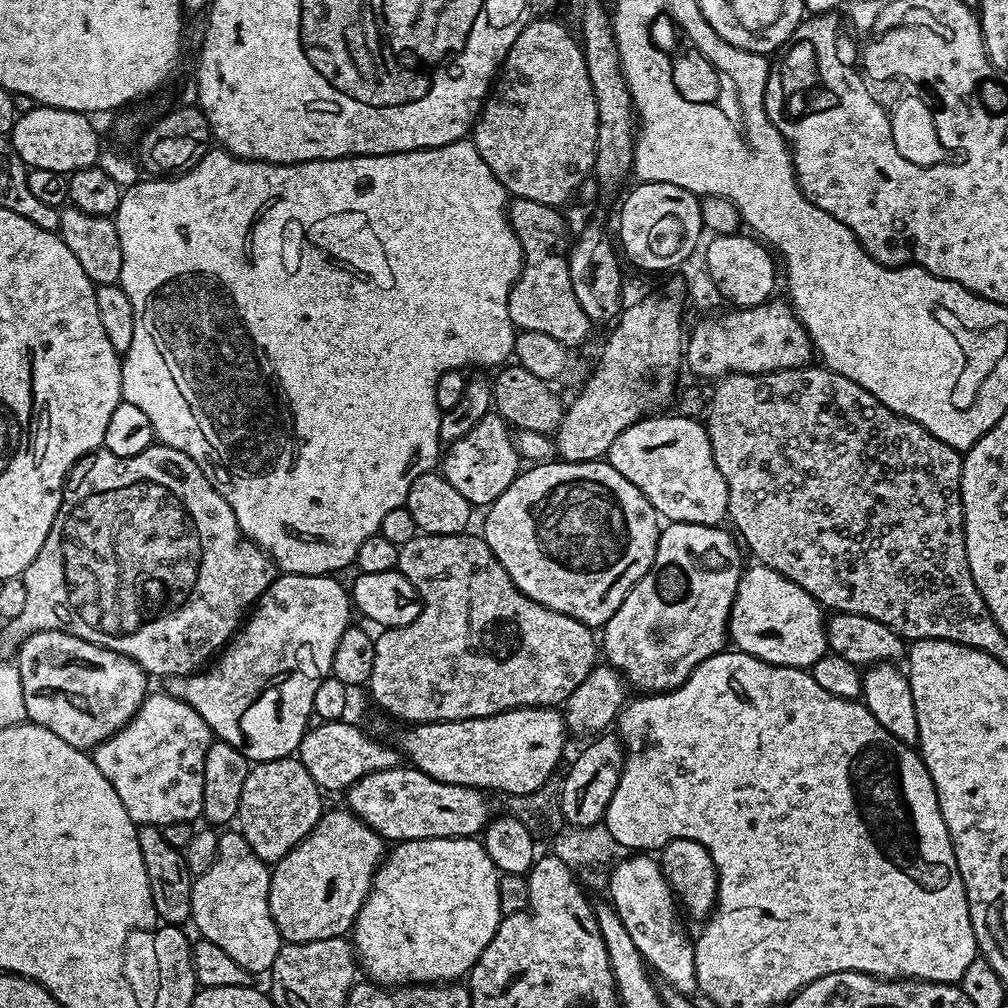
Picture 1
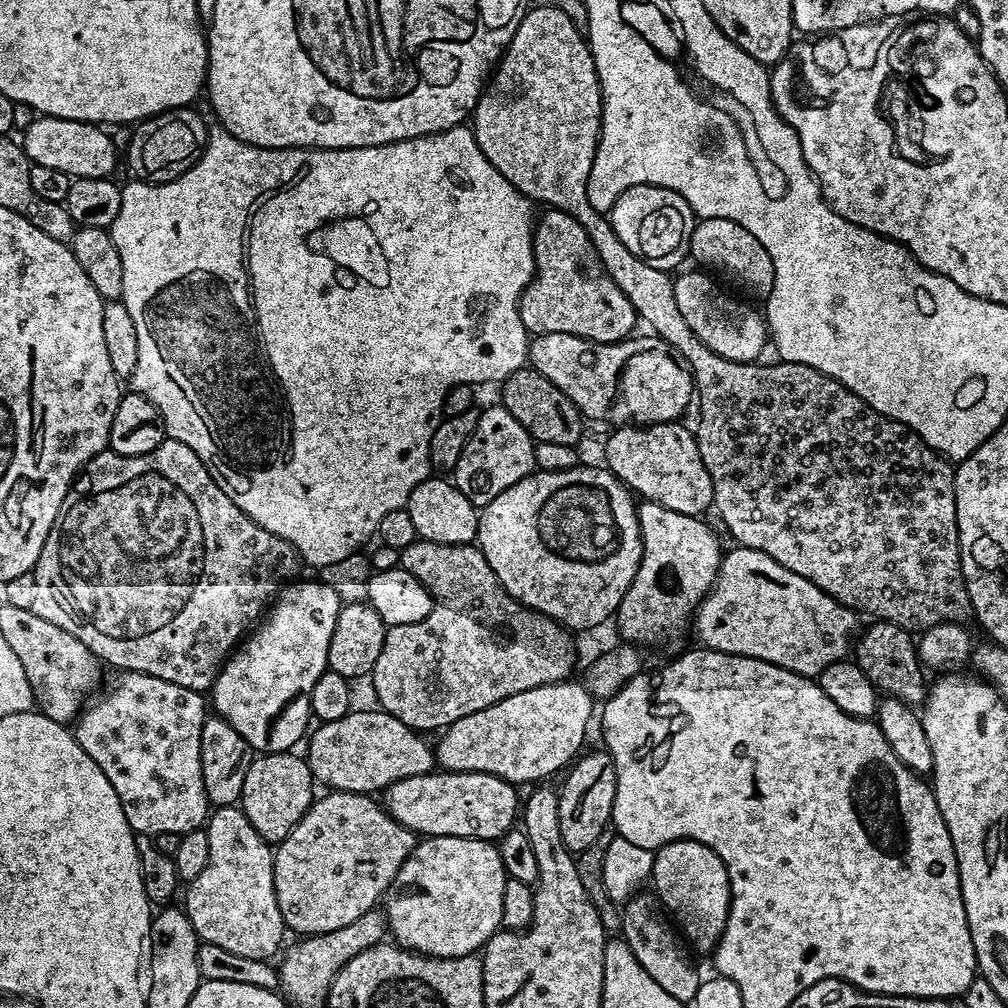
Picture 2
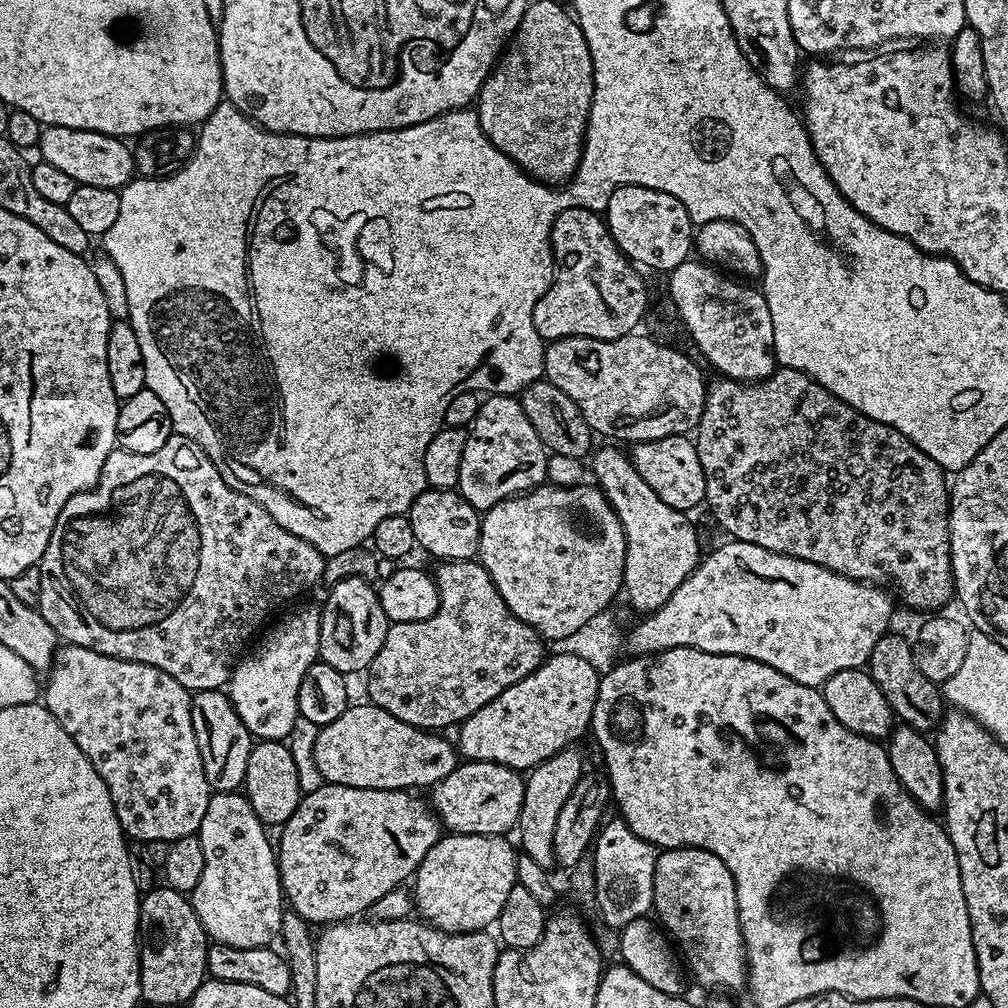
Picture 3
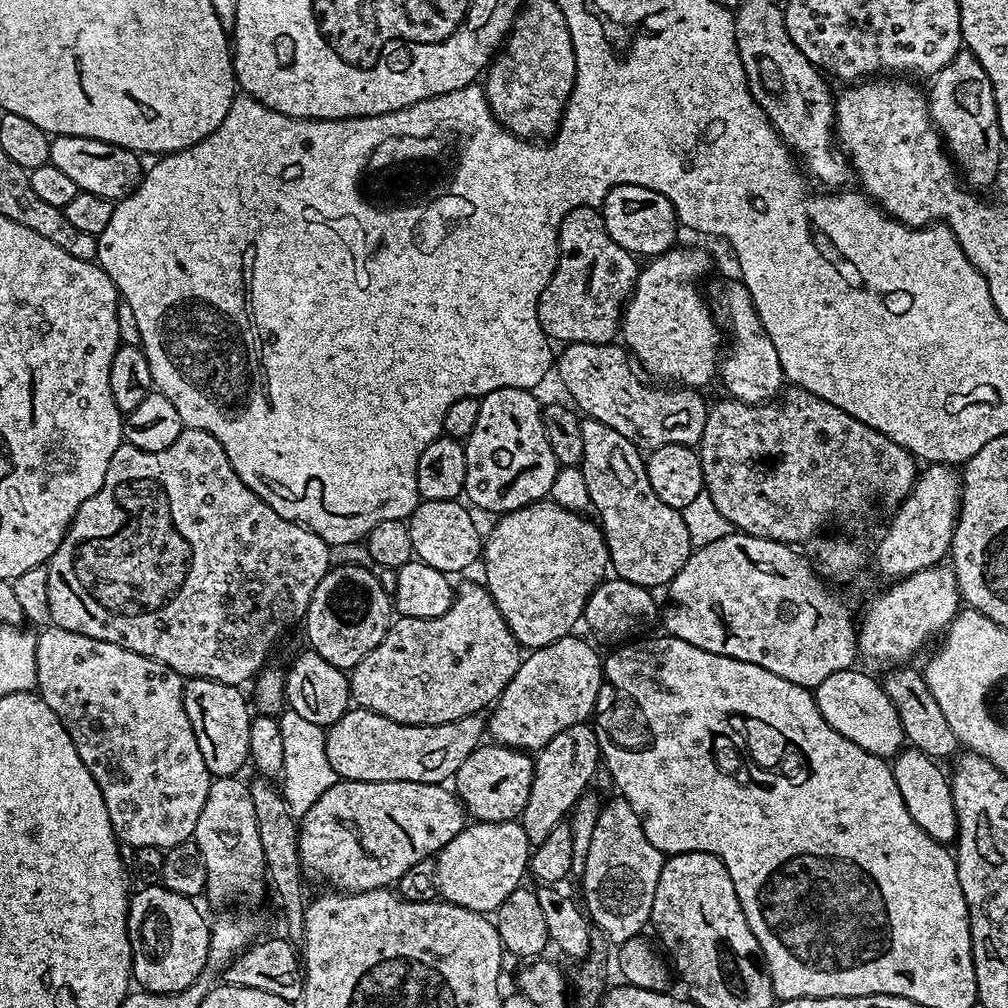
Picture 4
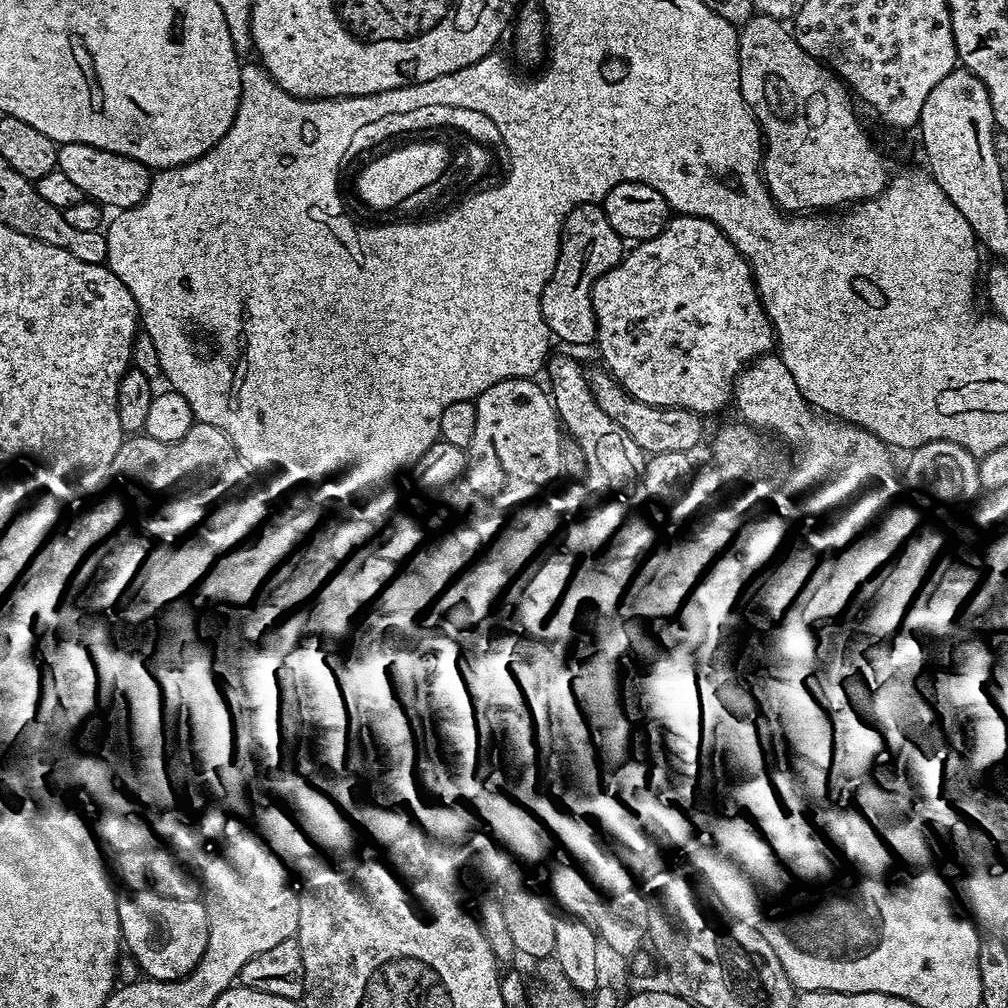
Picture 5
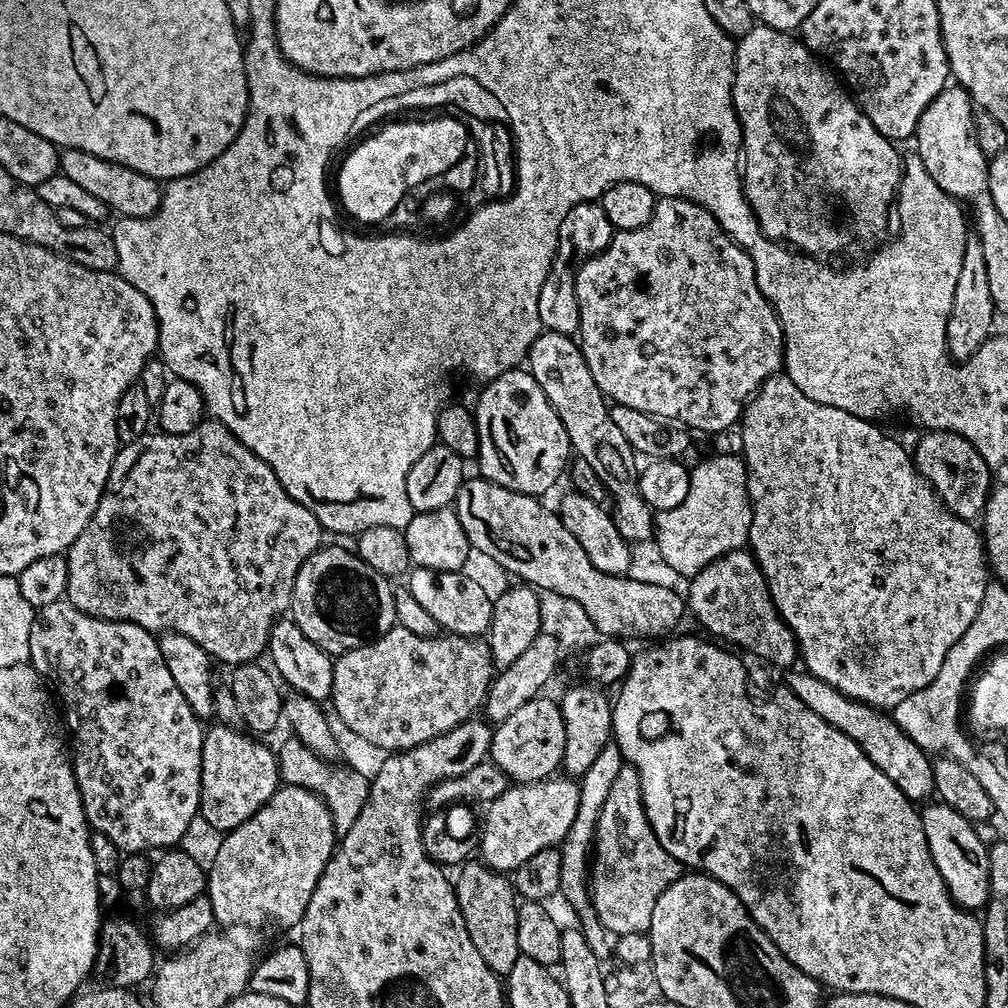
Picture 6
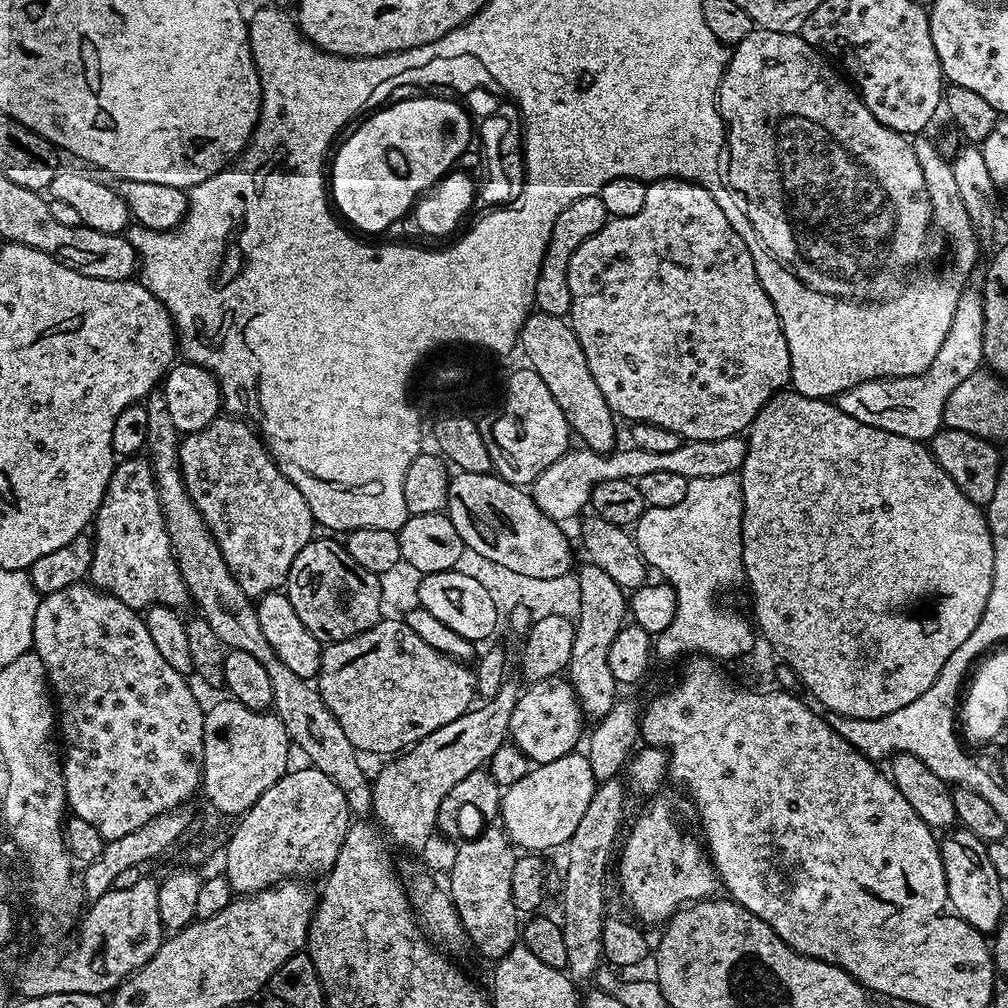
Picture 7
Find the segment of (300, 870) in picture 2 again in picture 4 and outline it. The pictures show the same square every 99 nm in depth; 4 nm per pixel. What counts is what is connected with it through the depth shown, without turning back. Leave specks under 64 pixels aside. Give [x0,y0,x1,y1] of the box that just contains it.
[297,779,466,892]

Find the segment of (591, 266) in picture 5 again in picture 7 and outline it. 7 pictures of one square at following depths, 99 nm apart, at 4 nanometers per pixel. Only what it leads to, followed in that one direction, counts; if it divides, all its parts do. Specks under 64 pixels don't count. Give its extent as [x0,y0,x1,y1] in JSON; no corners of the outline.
[534,196,610,317]

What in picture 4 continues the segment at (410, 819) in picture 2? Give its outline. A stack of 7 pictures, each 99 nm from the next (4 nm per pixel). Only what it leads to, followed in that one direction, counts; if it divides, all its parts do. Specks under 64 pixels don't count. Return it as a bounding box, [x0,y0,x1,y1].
[454,742,533,824]

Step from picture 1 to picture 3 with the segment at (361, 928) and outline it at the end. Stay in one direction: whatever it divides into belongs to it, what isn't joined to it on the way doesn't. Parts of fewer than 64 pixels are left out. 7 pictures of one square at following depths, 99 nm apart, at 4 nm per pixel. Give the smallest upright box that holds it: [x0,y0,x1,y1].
[414,834,517,932]

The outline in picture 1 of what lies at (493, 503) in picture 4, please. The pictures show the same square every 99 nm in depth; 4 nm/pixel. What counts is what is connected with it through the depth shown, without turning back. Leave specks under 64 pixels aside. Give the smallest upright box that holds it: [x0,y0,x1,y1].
[442,414,521,506]

